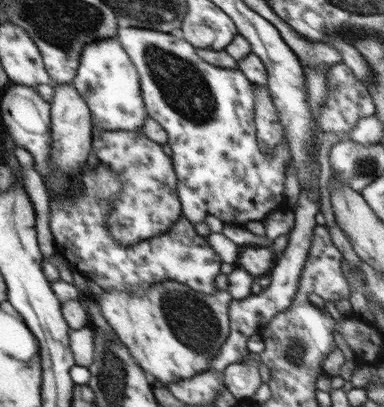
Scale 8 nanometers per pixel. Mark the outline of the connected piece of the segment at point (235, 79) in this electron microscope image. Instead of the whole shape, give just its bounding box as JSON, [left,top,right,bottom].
[117,27,291,226]

